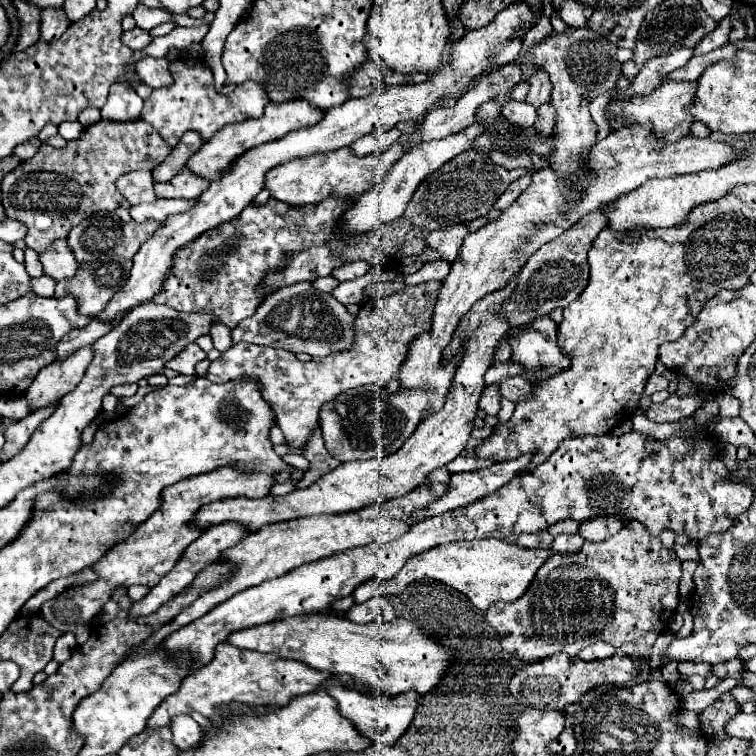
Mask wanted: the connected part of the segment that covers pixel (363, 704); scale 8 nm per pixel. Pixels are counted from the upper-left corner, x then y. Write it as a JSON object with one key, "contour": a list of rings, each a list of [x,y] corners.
{"contour":[[[328,687],[328,695],[332,695],[338,701],[340,715],[346,717],[364,737],[376,743],[384,743],[384,745],[394,743],[400,737],[400,733],[408,729],[416,713],[416,699],[418,699],[416,691],[406,691],[406,693],[388,697],[388,701],[382,701],[378,695],[360,693],[360,691],[346,689],[346,687]]]}

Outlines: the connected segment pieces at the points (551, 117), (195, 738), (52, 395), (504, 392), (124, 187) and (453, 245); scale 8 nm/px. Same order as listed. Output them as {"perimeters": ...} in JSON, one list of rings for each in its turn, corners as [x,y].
{"perimeters":[[[[552,103],[540,105],[540,107],[538,107],[538,119],[536,119],[534,127],[536,127],[542,135],[548,135],[548,133],[552,133],[554,123],[556,123],[556,111],[552,109]]],[[[188,715],[186,717],[174,717],[170,729],[174,735],[174,745],[178,745],[180,751],[198,749],[204,743],[202,727]]],[[[92,345],[76,349],[76,353],[70,353],[68,359],[52,361],[44,369],[40,369],[36,379],[24,393],[32,411],[56,403],[66,393],[70,393],[80,383],[90,363],[92,363]]],[[[506,377],[504,381],[500,381],[500,395],[514,403],[528,393],[532,393],[532,385],[524,377]]],[[[132,171],[132,173],[124,173],[116,179],[116,189],[124,195],[124,199],[130,205],[158,199],[152,185],[154,185],[154,181],[152,181],[150,171]]],[[[452,225],[452,227],[444,227],[444,229],[434,229],[434,231],[424,229],[426,245],[438,249],[442,259],[446,259],[450,263],[458,257],[464,237],[466,237],[466,225]]]]}

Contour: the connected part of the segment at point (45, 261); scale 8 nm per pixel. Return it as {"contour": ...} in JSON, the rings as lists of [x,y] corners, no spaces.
{"contour":[[[64,239],[54,241],[54,243],[40,255],[40,261],[42,261],[42,265],[44,265],[44,275],[52,277],[54,281],[74,277],[74,273],[76,273],[76,269],[78,269],[76,257],[74,257],[74,253],[68,249],[68,245],[66,245]]]}

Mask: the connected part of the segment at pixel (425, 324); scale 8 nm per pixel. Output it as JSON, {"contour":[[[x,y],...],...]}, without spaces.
{"contour":[[[426,281],[414,287],[406,285],[394,295],[366,299],[358,311],[356,321],[352,323],[352,349],[336,351],[326,357],[314,357],[312,361],[302,363],[294,357],[294,353],[286,353],[286,349],[260,347],[242,341],[232,345],[220,355],[220,359],[210,363],[206,379],[212,383],[226,383],[236,379],[252,379],[254,383],[260,383],[264,401],[270,403],[276,415],[276,425],[286,437],[286,445],[290,449],[304,449],[314,429],[318,427],[318,413],[324,403],[352,387],[370,383],[386,385],[390,379],[398,379],[398,369],[406,357],[408,343],[416,335],[430,329],[432,309],[440,287],[440,281]]]}

